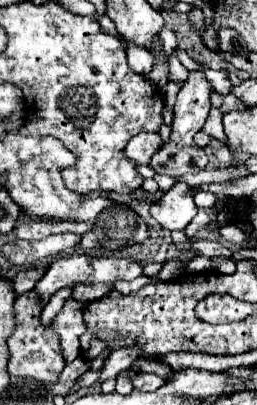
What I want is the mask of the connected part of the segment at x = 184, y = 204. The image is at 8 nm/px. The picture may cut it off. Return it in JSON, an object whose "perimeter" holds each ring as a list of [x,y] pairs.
{"perimeter":[[[176,182],[162,198],[150,206],[150,214],[154,220],[162,224],[166,230],[184,230],[190,220],[196,216],[198,208],[194,200],[186,194],[190,186],[186,182]]]}

